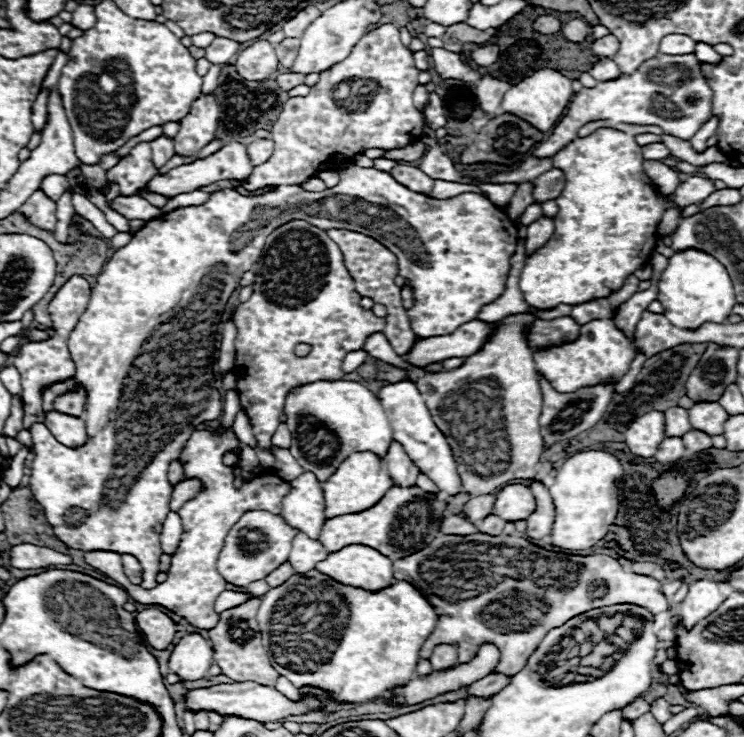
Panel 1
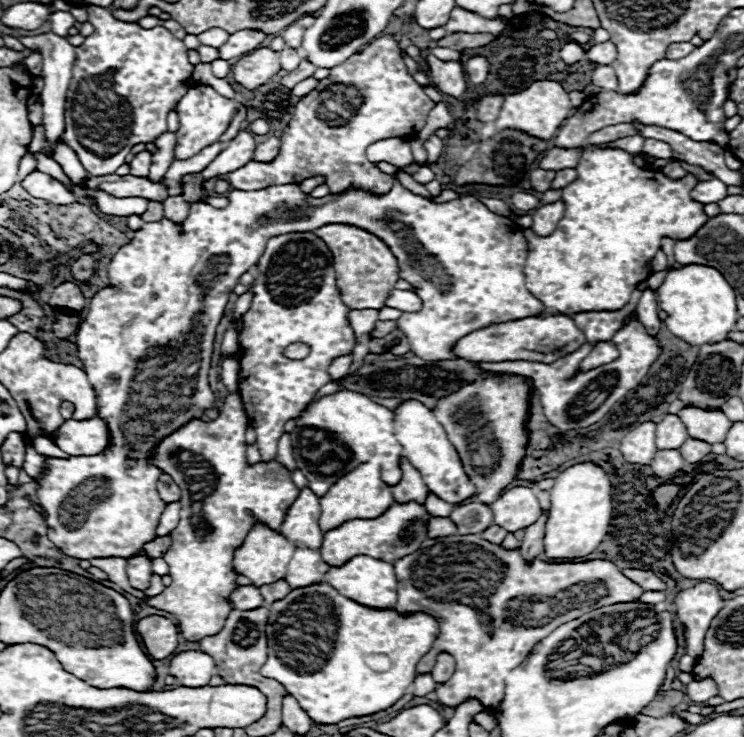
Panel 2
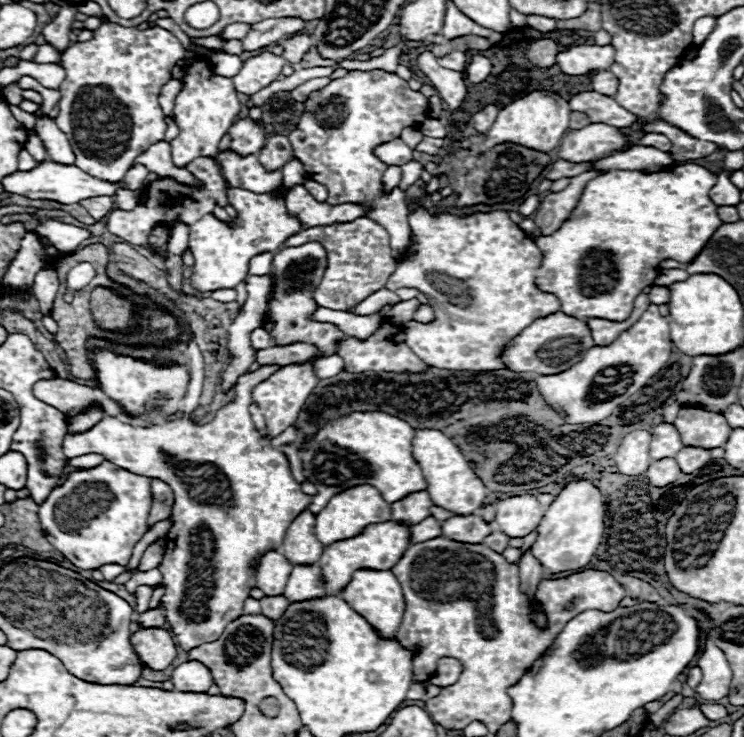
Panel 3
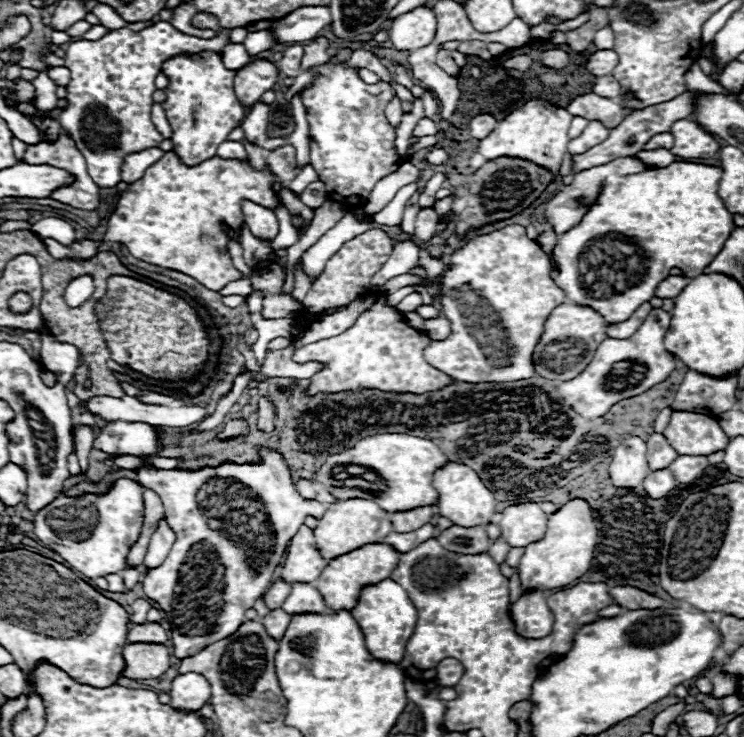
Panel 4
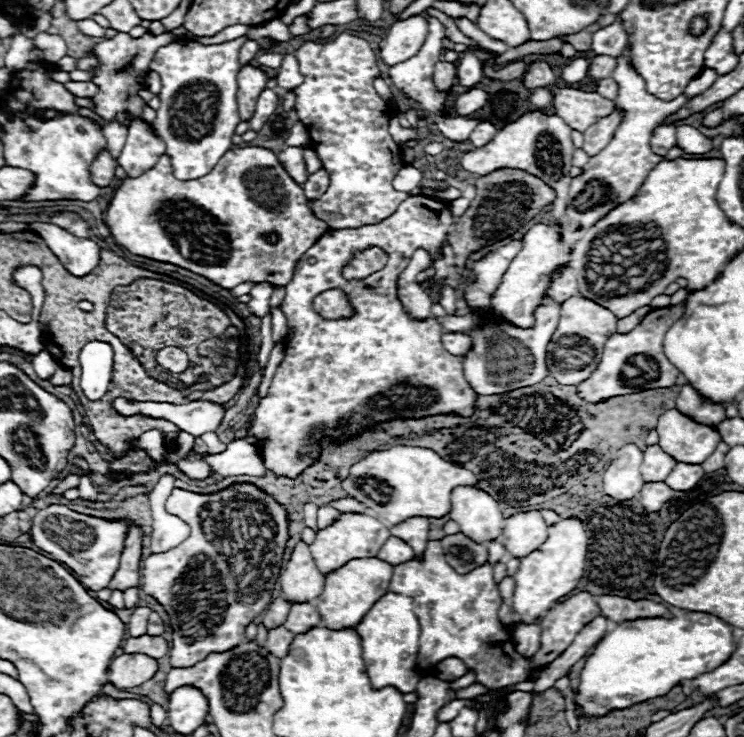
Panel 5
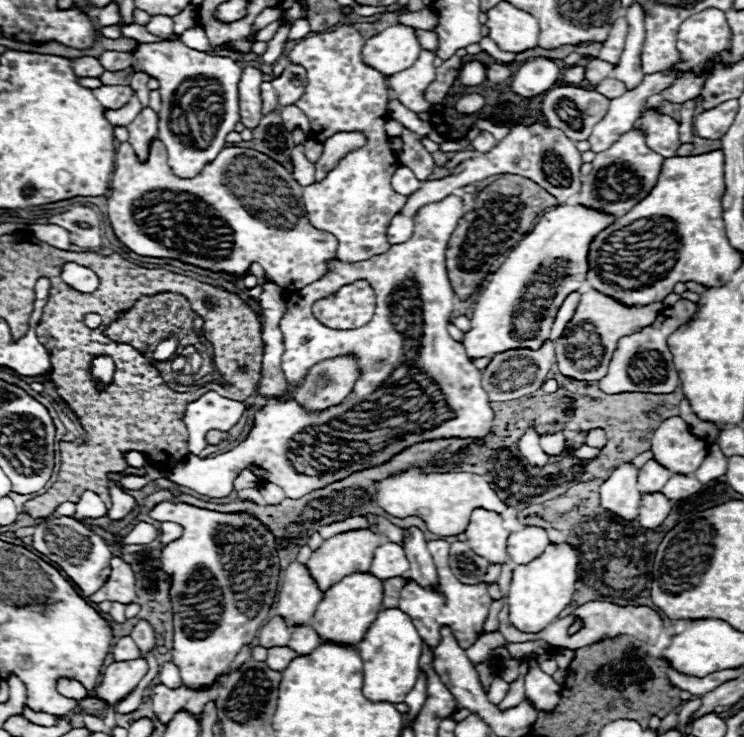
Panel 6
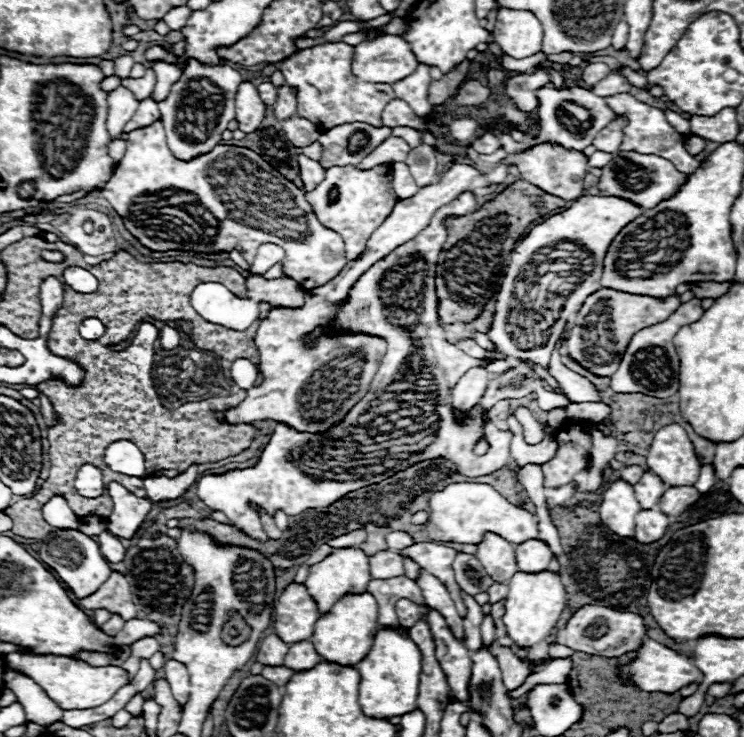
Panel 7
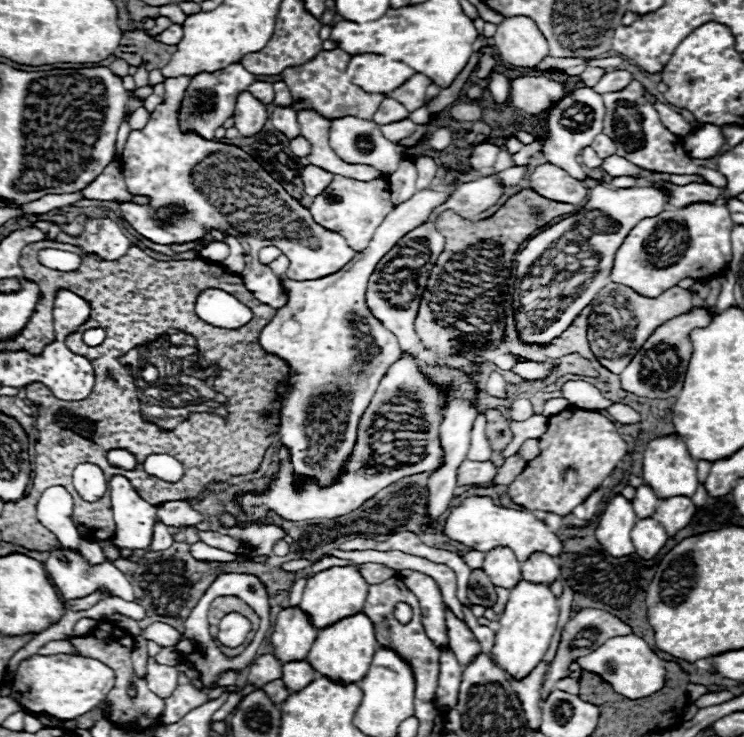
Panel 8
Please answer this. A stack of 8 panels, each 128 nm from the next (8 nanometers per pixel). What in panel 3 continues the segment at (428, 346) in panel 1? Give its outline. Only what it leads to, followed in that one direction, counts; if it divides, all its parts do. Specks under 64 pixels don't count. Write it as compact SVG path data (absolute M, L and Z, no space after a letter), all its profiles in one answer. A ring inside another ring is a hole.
M554 312L550 316L534 320L534 324L530 324L530 328L524 328L518 336L514 336L502 354L502 362L506 364L508 370L514 370L514 372L556 374L556 372L570 368L580 358L578 354L586 352L592 346L594 346L594 340L592 340L590 330L584 320L578 320L564 312ZM560 338L568 338L568 342L560 342ZM572 340L576 340L576 342L572 342ZM560 364L564 364L564 366L560 366Z

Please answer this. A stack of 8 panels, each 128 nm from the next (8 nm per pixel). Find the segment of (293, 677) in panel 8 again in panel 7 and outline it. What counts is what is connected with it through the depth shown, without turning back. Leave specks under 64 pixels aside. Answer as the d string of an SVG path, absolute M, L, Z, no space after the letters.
M302 640L302 642L290 646L290 652L286 654L284 664L288 668L292 668L294 672L298 672L298 670L308 670L308 668L316 666L318 658L320 656L318 656L318 652L314 652L312 642L310 640Z

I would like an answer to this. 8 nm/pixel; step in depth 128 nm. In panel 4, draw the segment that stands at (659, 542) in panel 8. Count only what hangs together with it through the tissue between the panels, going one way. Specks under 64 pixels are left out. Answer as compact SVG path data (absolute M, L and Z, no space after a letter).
M662 468L658 472L650 472L650 476L646 476L646 480L642 482L646 494L650 498L664 498L672 488L676 488L676 478L670 472L670 468Z

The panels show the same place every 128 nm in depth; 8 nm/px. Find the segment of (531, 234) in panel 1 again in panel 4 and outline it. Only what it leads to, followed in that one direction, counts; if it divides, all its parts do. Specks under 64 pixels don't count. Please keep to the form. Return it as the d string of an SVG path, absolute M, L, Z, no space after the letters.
M628 156L628 158L616 158L616 160L608 162L608 164L594 166L594 168L590 168L590 170L578 172L578 174L574 176L574 182L572 182L570 186L558 190L558 192L546 202L546 212L544 212L544 216L546 216L548 224L554 228L556 234L564 234L564 232L570 230L572 226L576 226L576 224L582 220L582 216L586 214L586 210L594 204L594 200L596 200L596 196L598 196L598 192L600 192L602 180L606 180L606 176L610 176L610 174L634 174L634 172L644 172L644 170L648 170L648 166L644 166L644 164L638 162L636 158Z

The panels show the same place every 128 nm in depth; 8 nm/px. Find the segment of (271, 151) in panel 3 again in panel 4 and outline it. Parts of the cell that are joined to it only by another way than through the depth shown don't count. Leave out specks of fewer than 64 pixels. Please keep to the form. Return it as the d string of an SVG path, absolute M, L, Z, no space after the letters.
M290 144L272 150L270 156L266 158L266 164L268 164L270 172L274 174L274 178L280 180L284 186L288 186L296 176L296 170L294 170L296 168L296 152Z

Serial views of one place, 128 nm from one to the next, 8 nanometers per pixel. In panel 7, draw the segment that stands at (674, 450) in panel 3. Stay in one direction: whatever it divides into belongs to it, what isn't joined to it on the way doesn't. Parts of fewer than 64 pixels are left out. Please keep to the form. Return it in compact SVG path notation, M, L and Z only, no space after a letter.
M646 470L640 478L640 482L634 486L636 492L636 500L640 502L642 508L656 508L662 492L666 492L666 484L662 482L662 478L658 478L654 472Z

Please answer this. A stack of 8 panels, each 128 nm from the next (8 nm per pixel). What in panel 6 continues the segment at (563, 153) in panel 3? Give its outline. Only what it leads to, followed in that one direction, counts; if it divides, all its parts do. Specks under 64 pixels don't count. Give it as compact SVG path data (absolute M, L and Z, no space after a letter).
M650 74L650 76L644 76L644 80L638 88L626 92L624 96L610 100L608 114L602 118L602 122L598 122L594 126L594 132L588 138L590 150L604 152L606 148L610 148L610 144L614 144L614 140L618 140L618 136L622 136L624 132L628 132L634 126L644 100L648 96L656 94L660 88L664 90L670 84L672 84L670 74Z

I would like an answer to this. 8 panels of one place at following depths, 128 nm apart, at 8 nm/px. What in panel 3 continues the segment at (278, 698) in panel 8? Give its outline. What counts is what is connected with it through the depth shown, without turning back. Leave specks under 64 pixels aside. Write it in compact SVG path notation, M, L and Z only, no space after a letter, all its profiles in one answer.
M280 594L280 596L264 596L260 600L260 604L262 604L262 614L264 616L268 616L272 620L278 620L284 614L284 610L286 610L288 600L286 600L284 594Z

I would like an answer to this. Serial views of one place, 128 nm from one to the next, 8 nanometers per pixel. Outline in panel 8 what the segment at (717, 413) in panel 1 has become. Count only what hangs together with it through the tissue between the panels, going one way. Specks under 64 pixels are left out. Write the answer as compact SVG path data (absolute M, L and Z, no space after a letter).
M676 434L656 438L646 446L646 450L644 450L644 480L648 486L654 488L658 498L692 496L696 492L696 486L698 486L696 462L690 456L686 444Z

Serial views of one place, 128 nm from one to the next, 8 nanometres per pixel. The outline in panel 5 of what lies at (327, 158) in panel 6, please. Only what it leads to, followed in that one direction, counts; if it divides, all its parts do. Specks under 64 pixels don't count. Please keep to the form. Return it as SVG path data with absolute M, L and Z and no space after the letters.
M318 170L316 174L310 174L306 184L302 184L302 190L304 190L304 196L308 200L316 200L318 196L322 196L328 188L328 172L326 170Z

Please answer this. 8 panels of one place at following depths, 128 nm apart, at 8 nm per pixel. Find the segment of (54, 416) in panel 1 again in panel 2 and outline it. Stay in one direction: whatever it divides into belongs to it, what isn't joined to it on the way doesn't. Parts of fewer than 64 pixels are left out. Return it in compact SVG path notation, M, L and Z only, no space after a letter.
M100 418L64 420L62 428L58 428L54 436L60 450L70 456L100 454L108 446L108 428Z

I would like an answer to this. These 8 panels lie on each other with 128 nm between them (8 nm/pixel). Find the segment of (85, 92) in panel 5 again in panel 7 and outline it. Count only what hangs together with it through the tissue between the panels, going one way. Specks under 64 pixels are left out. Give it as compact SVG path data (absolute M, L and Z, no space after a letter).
M118 86L116 90L108 92L108 130L112 136L122 134L124 124L134 116L138 100L132 96L130 90Z

